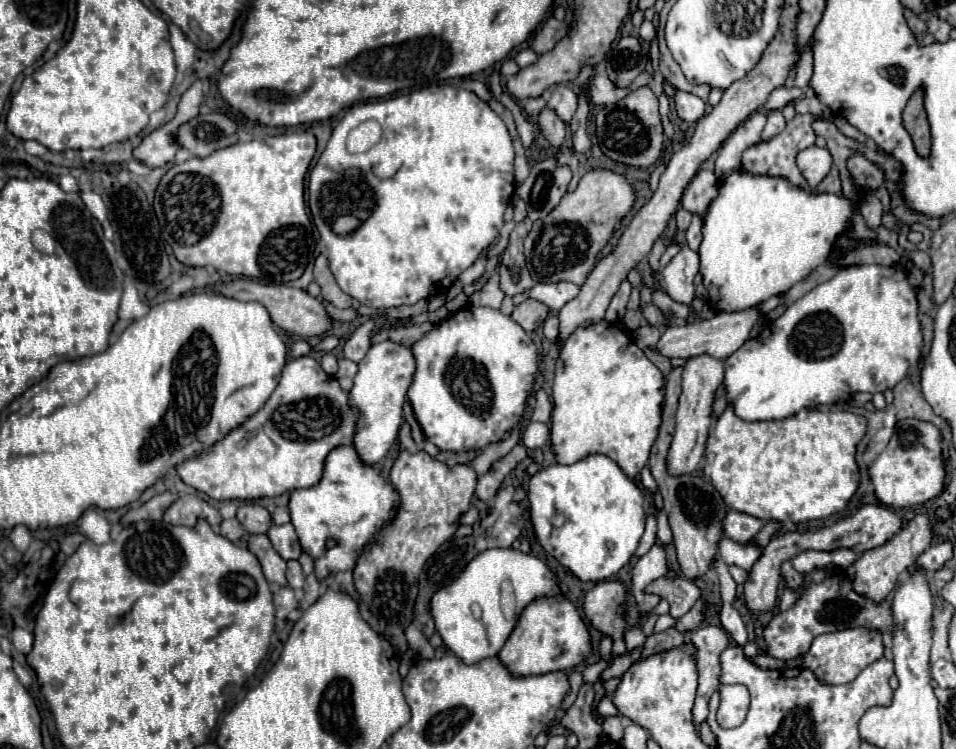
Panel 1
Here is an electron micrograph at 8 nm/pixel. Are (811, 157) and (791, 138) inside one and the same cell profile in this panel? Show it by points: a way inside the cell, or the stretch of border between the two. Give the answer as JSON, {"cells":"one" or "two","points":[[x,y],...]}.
{"cells":"two","points":[[810,189],[808,181],[804,178],[802,171],[798,168],[798,165],[796,164],[796,158],[802,150],[805,150],[806,148],[815,145]]}

